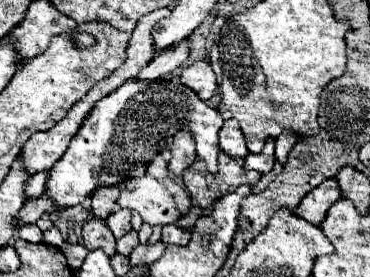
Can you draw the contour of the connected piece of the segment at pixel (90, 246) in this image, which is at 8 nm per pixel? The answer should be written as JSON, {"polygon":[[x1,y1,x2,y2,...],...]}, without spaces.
{"polygon":[[90,219,90,221,84,223,84,227,82,227,82,241,84,241,82,245,88,251,102,249,108,257,112,257,116,253,116,249,114,249,114,245,116,245,114,235,106,227,106,223,102,223,98,219]]}

